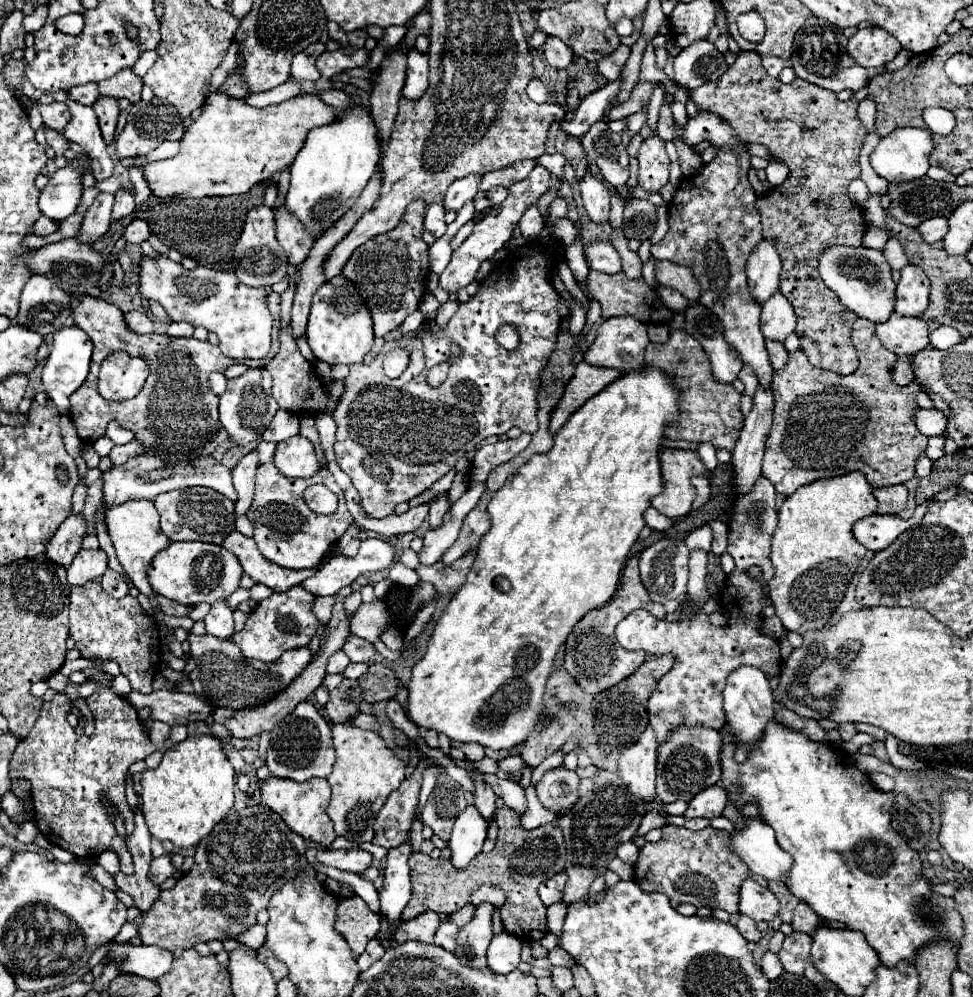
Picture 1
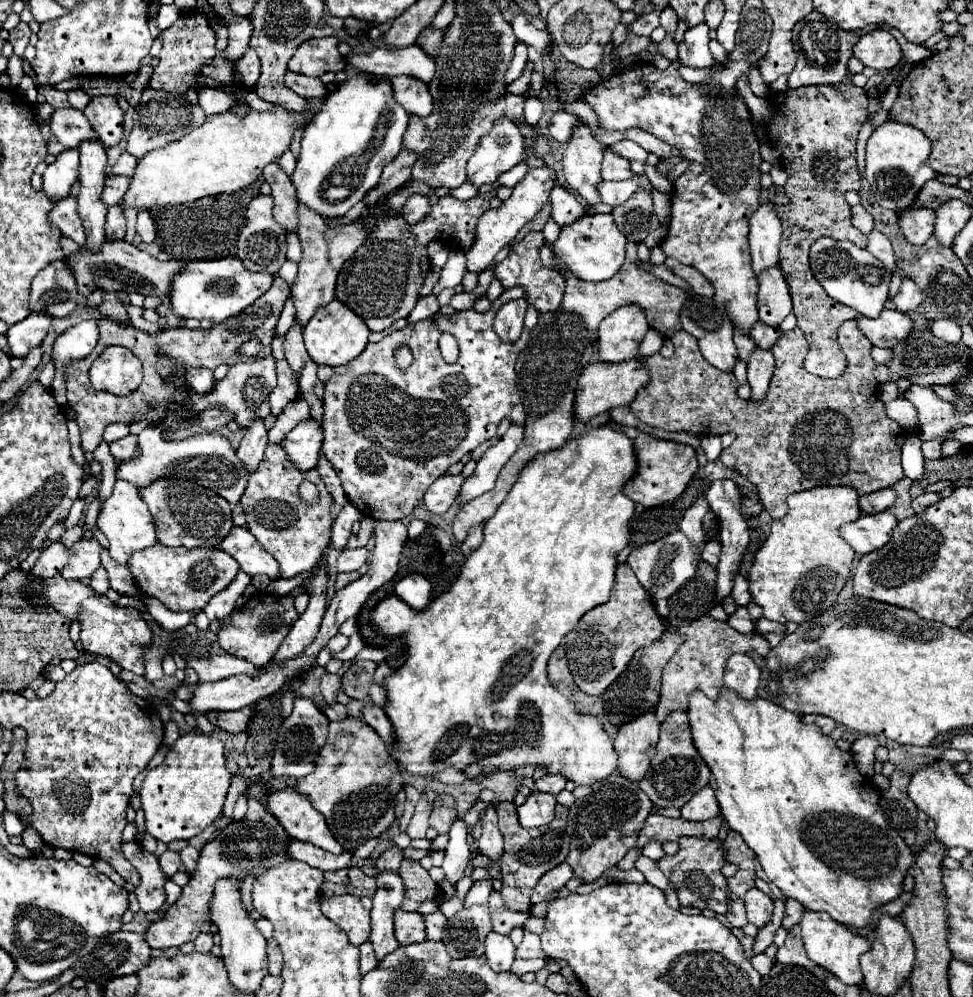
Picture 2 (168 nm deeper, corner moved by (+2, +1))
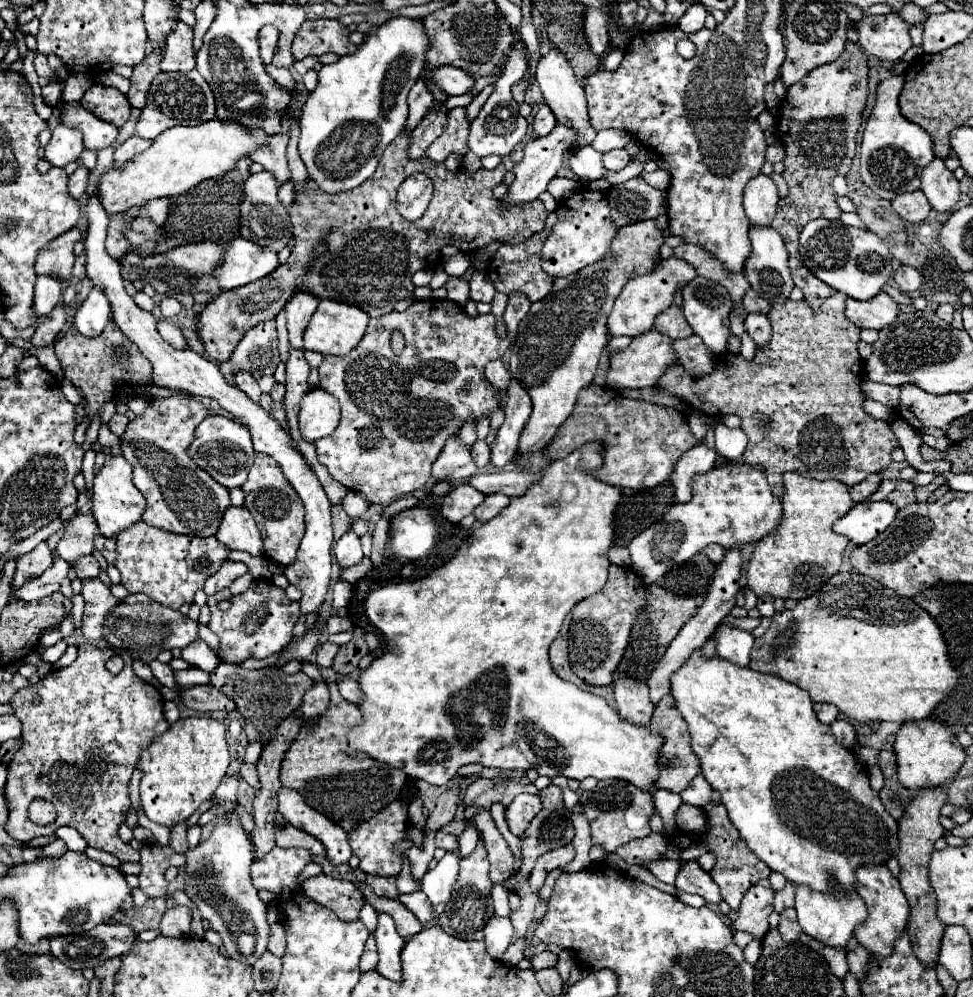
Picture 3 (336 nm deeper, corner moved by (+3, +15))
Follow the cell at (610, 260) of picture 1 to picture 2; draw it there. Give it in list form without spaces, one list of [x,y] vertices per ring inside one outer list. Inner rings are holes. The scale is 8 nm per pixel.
[[[585,213],[581,219],[565,225],[553,243],[553,269],[563,273],[567,269],[571,275],[583,281],[605,281],[611,279],[625,261],[625,235],[615,227],[613,215],[593,215]]]

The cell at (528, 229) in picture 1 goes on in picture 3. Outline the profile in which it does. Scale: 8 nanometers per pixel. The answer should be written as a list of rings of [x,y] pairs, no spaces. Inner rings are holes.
[[[540,231],[534,233],[530,239],[518,243],[518,245],[502,245],[496,255],[494,255],[494,267],[488,271],[488,277],[492,279],[496,291],[502,293],[512,293],[512,291],[522,291],[528,295],[530,301],[540,301],[542,297],[546,297],[552,289],[552,277],[540,267],[540,251],[542,245],[548,237],[548,231]]]

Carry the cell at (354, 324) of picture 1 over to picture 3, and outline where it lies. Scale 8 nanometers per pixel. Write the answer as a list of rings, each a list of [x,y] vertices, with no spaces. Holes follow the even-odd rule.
[[[322,299],[304,331],[304,349],[322,355],[346,355],[364,337],[366,325],[368,325],[368,315],[362,309],[356,309],[354,305],[348,303]]]

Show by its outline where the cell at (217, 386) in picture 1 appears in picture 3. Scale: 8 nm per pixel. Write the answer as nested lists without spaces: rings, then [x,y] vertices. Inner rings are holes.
[[[160,321],[160,323],[158,323],[158,333],[160,333],[162,339],[168,341],[174,349],[188,349],[188,343],[186,343],[184,335],[180,333],[180,329],[178,329],[174,323]]]

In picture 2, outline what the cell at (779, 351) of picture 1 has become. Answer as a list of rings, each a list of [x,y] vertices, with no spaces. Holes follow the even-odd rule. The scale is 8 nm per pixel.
[[[757,321],[757,323],[755,323],[755,327],[751,327],[749,335],[753,337],[753,341],[755,341],[759,347],[763,345],[765,349],[771,349],[771,347],[775,345],[777,337],[781,335],[781,329],[779,329],[779,327],[765,325],[763,321]]]

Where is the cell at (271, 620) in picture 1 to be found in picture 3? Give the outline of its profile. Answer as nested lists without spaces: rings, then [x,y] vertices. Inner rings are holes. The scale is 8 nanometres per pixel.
[[[254,579],[252,585],[240,595],[232,595],[228,589],[224,589],[208,599],[208,607],[212,611],[208,627],[220,637],[220,659],[226,663],[238,663],[248,657],[266,659],[278,653],[278,649],[290,641],[292,627],[300,617],[300,605],[288,599],[284,589],[276,587],[268,579]],[[220,601],[230,601],[230,609],[222,611],[218,607]]]

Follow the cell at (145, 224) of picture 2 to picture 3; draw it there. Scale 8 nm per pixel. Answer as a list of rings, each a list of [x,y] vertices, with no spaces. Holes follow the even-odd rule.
[[[154,199],[148,201],[142,207],[142,215],[146,215],[148,219],[152,219],[156,225],[162,225],[168,217],[168,199]]]

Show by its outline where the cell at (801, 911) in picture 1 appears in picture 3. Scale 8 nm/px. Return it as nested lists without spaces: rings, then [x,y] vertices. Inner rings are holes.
[[[786,883],[784,889],[780,889],[774,897],[774,911],[782,913],[784,909],[794,905],[794,893],[796,893],[796,885],[794,883]]]

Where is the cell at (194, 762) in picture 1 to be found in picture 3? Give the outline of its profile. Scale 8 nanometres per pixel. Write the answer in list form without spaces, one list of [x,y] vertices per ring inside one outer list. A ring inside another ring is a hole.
[[[208,717],[178,719],[150,749],[144,749],[138,761],[142,769],[140,799],[146,817],[154,823],[174,827],[186,821],[198,807],[212,799],[216,787],[230,765],[230,751],[224,739],[224,725]]]

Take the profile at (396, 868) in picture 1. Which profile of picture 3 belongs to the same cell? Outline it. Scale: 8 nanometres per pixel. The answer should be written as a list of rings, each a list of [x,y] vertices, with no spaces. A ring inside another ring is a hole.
[[[378,913],[378,925],[376,925],[374,937],[376,937],[376,945],[378,945],[378,955],[380,955],[376,971],[392,981],[400,981],[400,977],[402,977],[400,951],[406,941],[402,937],[398,937],[394,919],[390,919],[390,915]]]

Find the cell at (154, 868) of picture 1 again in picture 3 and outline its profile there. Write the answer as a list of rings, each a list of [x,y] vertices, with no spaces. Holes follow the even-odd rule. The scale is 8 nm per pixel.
[[[178,825],[170,829],[170,847],[176,853],[186,853],[188,851],[188,841],[186,841],[186,825]]]

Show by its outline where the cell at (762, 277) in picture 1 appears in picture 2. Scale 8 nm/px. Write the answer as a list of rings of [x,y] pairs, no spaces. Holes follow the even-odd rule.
[[[761,203],[749,219],[749,245],[753,269],[759,275],[763,269],[777,265],[781,243],[781,221],[771,203]]]

